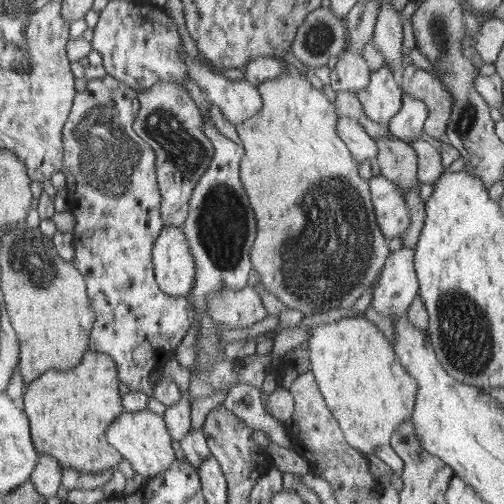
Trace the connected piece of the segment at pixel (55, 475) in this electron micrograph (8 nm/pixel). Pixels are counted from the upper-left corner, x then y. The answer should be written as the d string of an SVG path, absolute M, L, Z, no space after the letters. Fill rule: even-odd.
M39 454L38 465L32 470L31 481L41 496L46 499L57 494L61 484L63 468L50 454Z

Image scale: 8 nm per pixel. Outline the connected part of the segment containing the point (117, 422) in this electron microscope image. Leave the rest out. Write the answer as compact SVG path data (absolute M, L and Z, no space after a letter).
M147 408L115 418L107 431L107 442L124 456L124 460L128 460L134 473L146 478L164 473L176 460L164 418Z

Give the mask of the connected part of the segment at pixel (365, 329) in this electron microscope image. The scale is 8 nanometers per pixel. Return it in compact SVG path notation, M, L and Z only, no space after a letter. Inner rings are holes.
M344 317L329 321L328 324L320 324L311 329L307 341L310 349L310 370L316 378L326 406L342 430L346 443L362 454L375 455L377 448L390 444L392 434L400 424L411 418L418 390L415 378L406 372L393 345L382 331L366 317Z

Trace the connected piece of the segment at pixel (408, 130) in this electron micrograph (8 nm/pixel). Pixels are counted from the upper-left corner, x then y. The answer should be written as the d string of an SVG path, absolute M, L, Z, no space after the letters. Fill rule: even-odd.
M404 93L402 107L388 122L389 131L402 141L419 140L423 137L422 133L427 118L426 103Z

